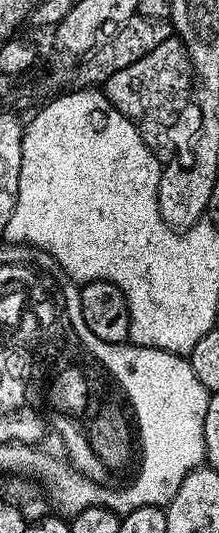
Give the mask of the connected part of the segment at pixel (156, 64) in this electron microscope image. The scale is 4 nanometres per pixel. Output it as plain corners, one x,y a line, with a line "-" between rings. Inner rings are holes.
172,36
148,56
120,68
104,84
104,93
110,102
140,132
144,144
159,160
174,160
179,157
178,149
190,144
201,126
201,112
191,99
186,99
186,89
191,89
191,64
187,59
182,39

